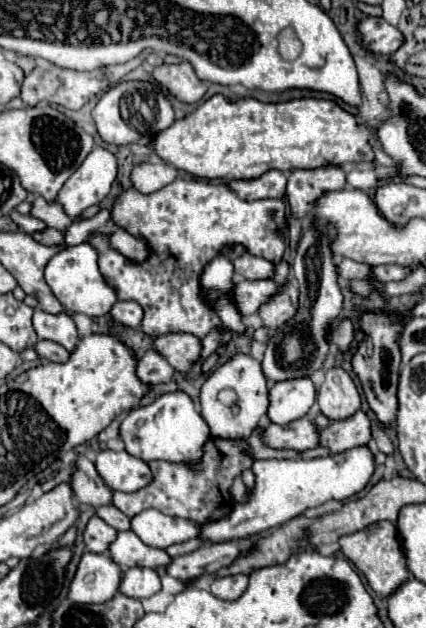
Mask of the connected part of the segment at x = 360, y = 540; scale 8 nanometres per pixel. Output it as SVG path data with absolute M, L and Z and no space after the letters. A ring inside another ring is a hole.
M376 522L370 524L364 530L358 530L354 534L346 534L338 540L342 554L366 576L368 586L382 596L390 596L390 592L394 592L402 582L406 582L410 578L410 572L406 570L406 560L404 560L404 552L400 546L400 540L396 538L396 528L392 522Z

